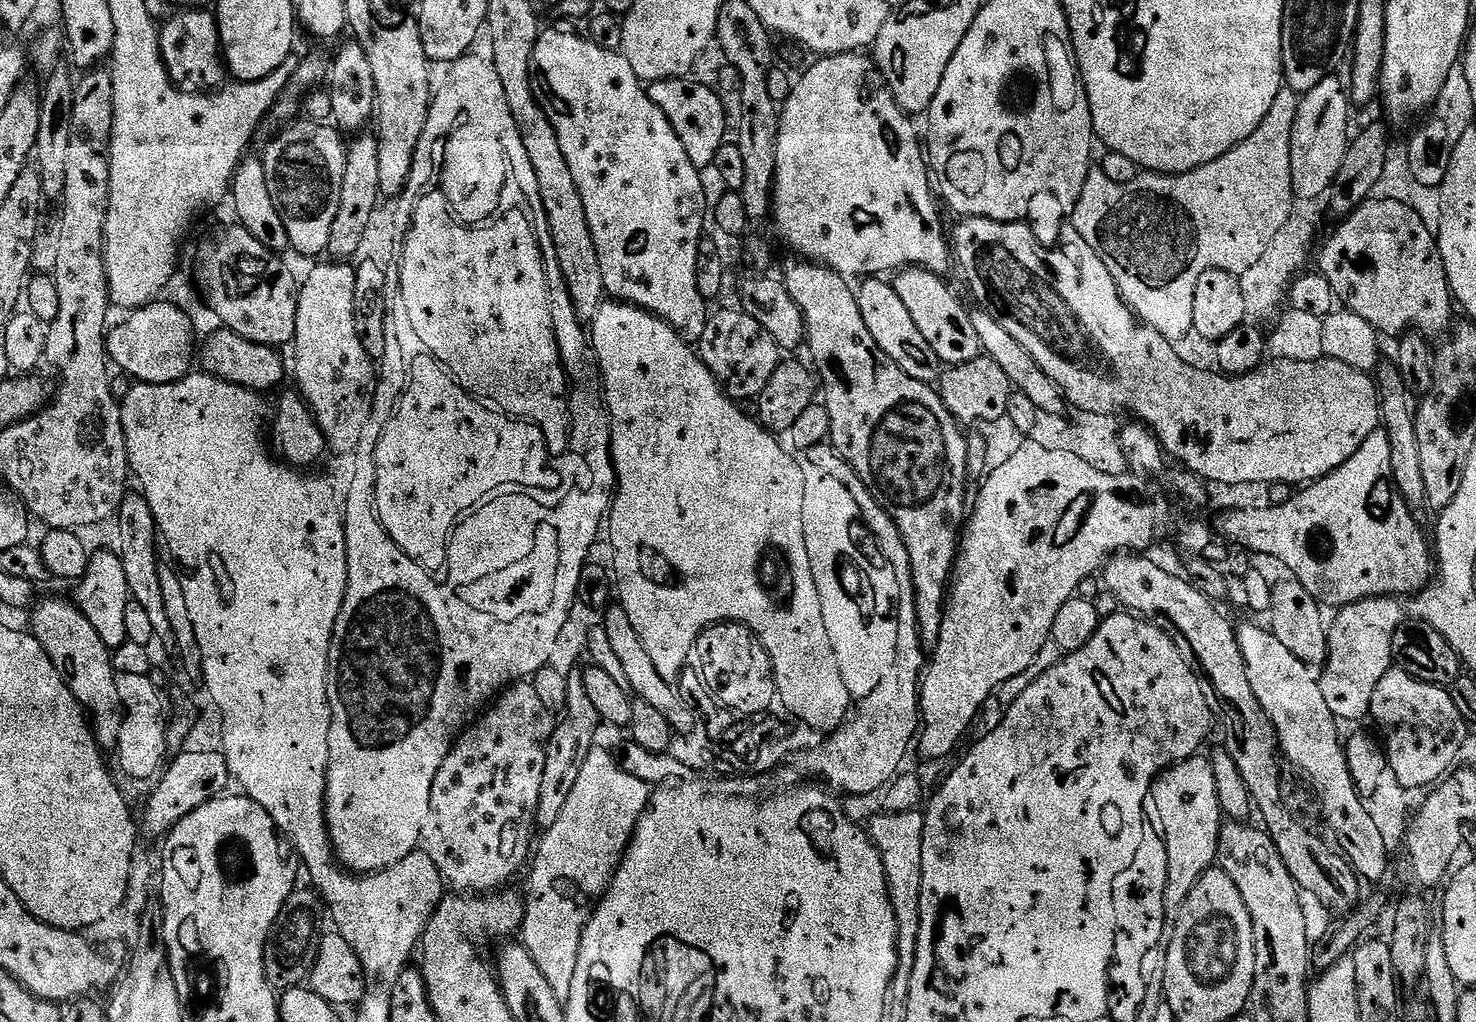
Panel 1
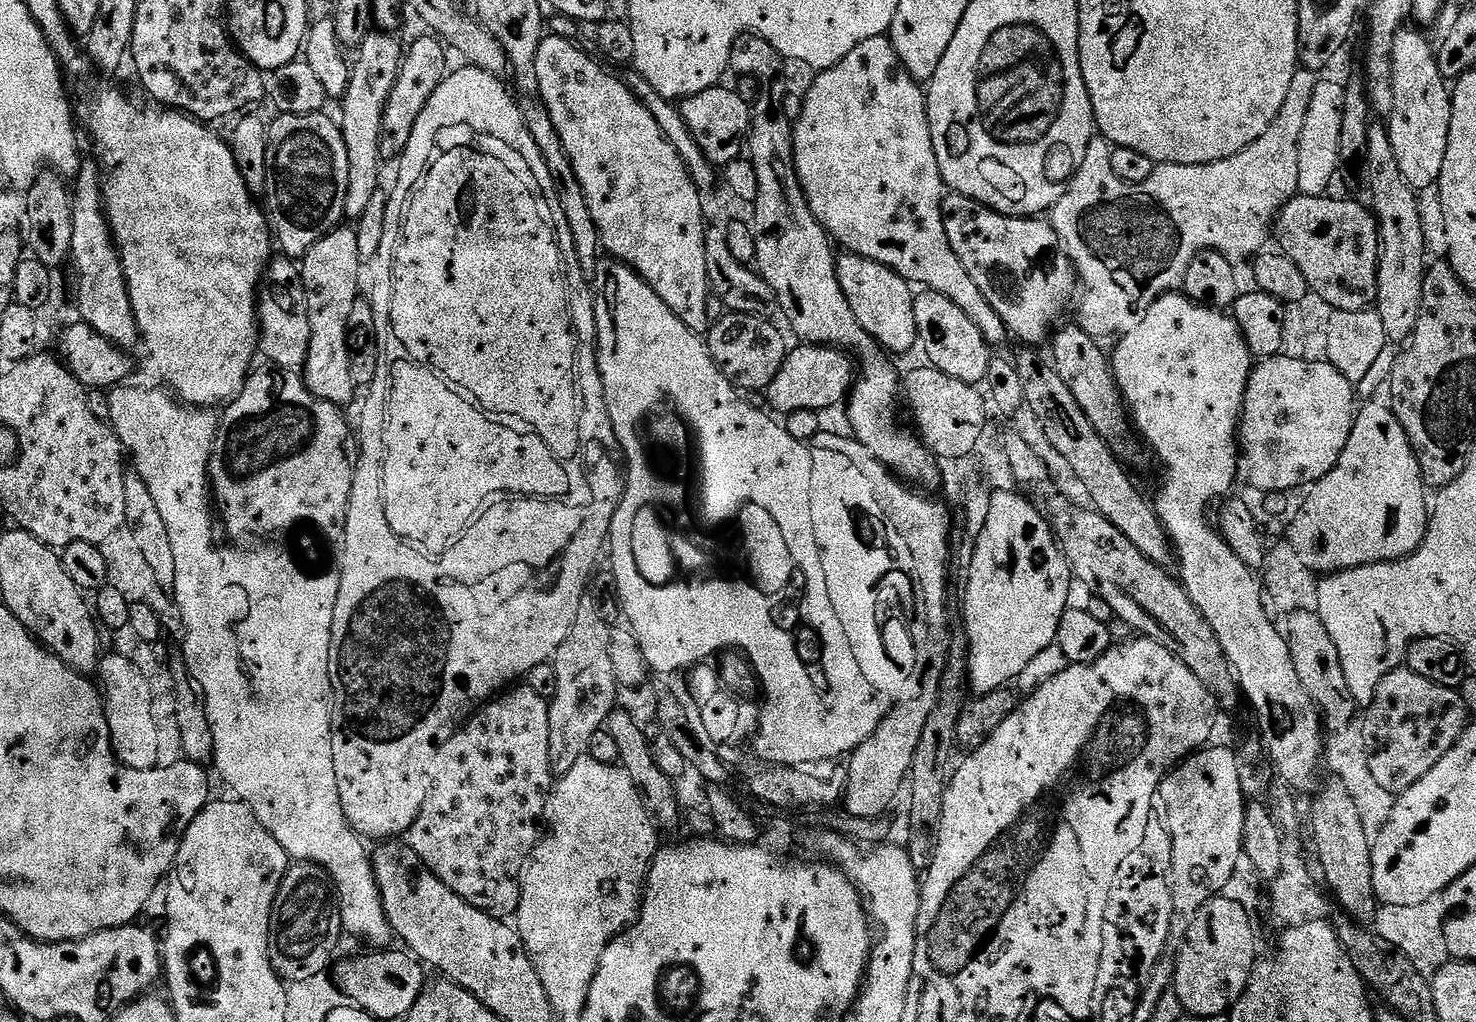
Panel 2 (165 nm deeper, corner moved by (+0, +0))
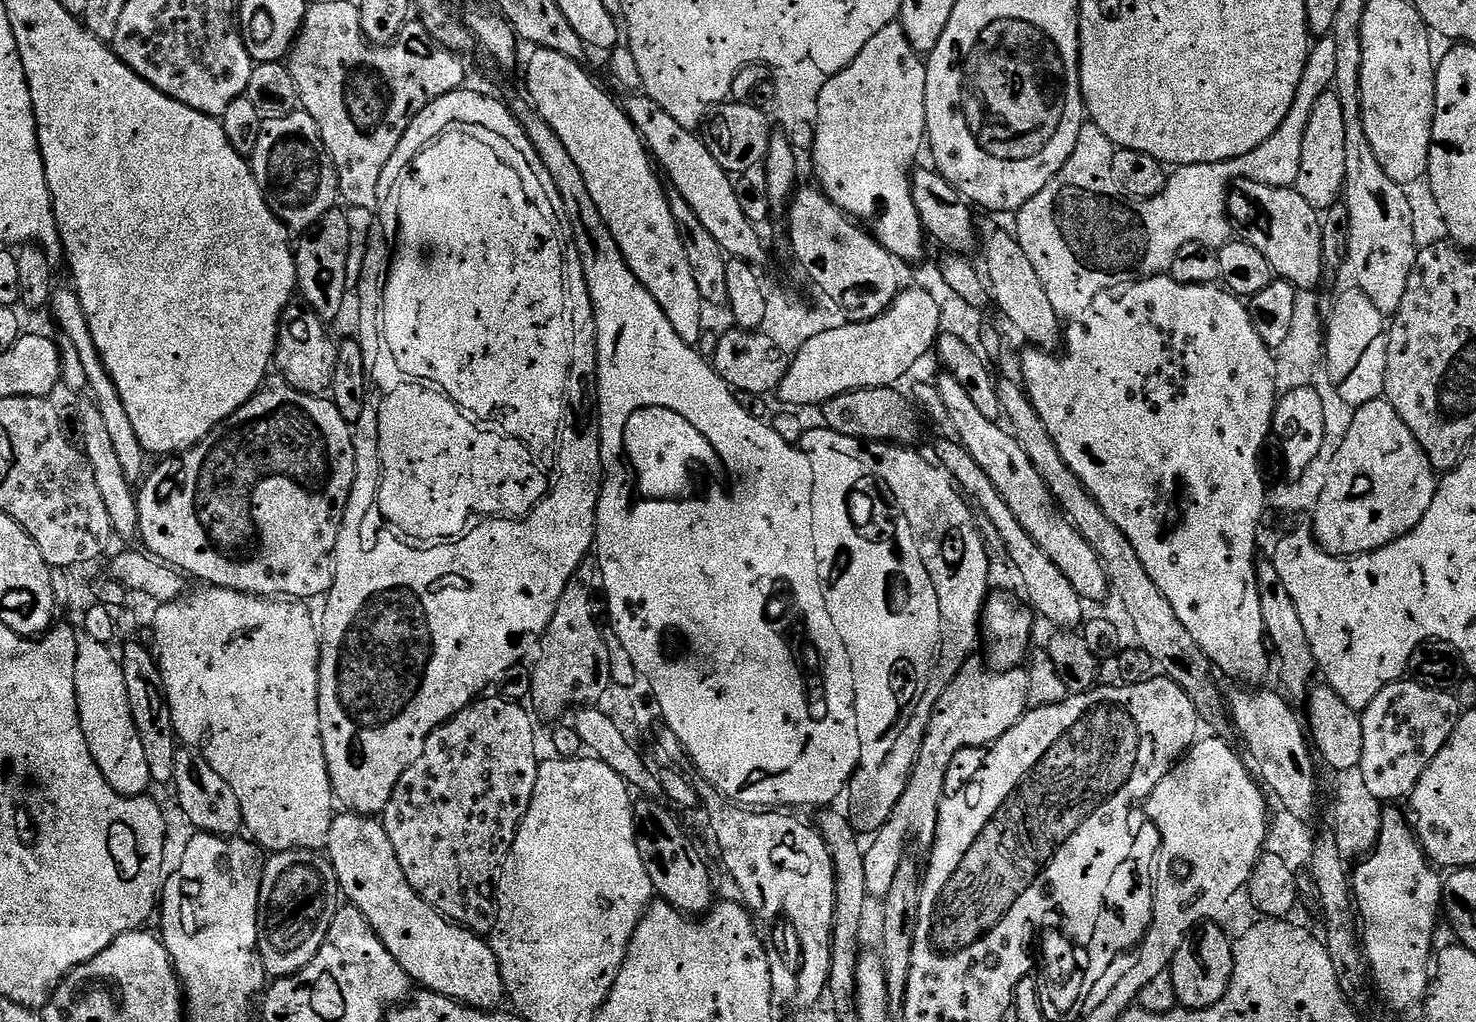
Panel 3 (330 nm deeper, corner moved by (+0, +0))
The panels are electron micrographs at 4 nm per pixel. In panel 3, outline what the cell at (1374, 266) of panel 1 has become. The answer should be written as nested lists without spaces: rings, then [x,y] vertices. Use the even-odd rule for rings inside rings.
[[[1238,180],[1228,194],[1228,212],[1245,228],[1247,240],[1262,250],[1272,269],[1297,289],[1312,290],[1326,273],[1322,216],[1295,187],[1275,188],[1253,180]]]

